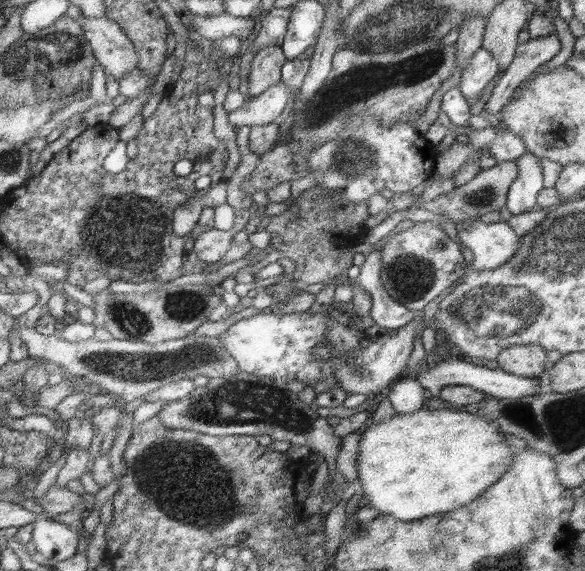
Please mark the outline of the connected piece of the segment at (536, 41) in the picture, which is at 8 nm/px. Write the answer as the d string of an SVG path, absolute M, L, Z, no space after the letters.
M555 33L546 37L531 38L528 42L518 44L512 63L495 84L484 110L490 114L498 114L511 100L515 89L523 79L532 75L540 65L550 61L560 48L561 41Z

